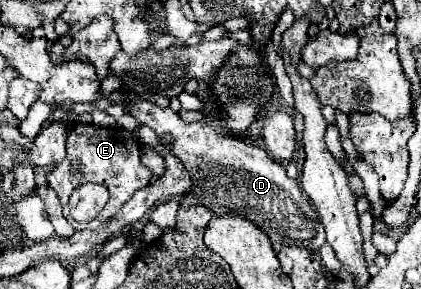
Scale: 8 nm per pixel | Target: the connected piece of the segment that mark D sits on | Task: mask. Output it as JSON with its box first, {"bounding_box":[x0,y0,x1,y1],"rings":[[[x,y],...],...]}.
{"bounding_box":[131,100,325,256],"rings":[[[137,100],[131,114],[139,124],[153,128],[157,136],[165,132],[173,136],[173,154],[191,174],[193,186],[189,194],[195,196],[199,204],[211,208],[215,214],[241,214],[265,230],[273,242],[301,246],[317,256],[325,244],[325,230],[319,224],[319,214],[311,198],[301,190],[295,178],[287,176],[283,164],[271,160],[261,146],[223,136],[209,124],[185,124],[171,108],[157,108],[147,100]]]}

